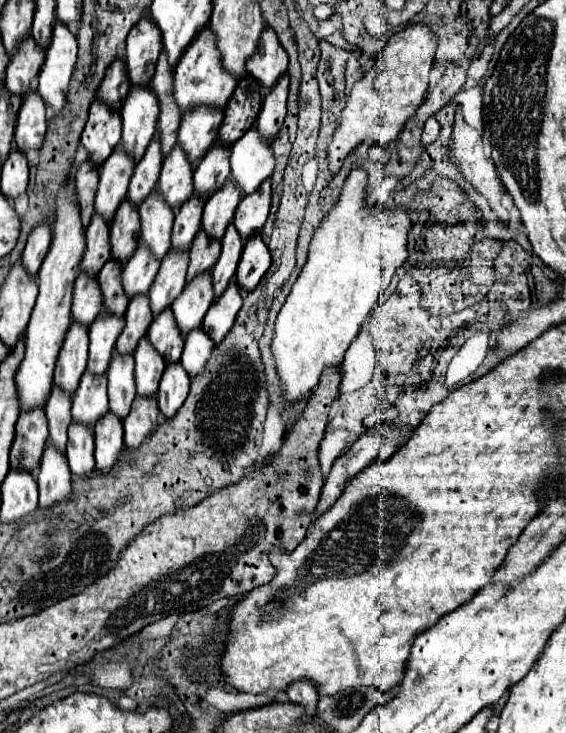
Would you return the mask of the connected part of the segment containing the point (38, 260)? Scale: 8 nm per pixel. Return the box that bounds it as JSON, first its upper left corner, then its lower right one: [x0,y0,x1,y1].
[21,224,51,278]

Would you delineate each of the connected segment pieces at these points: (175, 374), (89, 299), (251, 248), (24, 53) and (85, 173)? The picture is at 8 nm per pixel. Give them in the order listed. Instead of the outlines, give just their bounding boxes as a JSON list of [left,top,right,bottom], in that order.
[[157,364,191,418],[71,274,103,326],[235,234,271,292],[5,36,43,96],[75,162,99,228]]

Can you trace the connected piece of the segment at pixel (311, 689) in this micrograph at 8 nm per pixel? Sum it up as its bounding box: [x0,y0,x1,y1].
[287,680,319,716]

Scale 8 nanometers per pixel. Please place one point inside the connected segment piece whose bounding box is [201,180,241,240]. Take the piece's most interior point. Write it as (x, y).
(219, 210)

